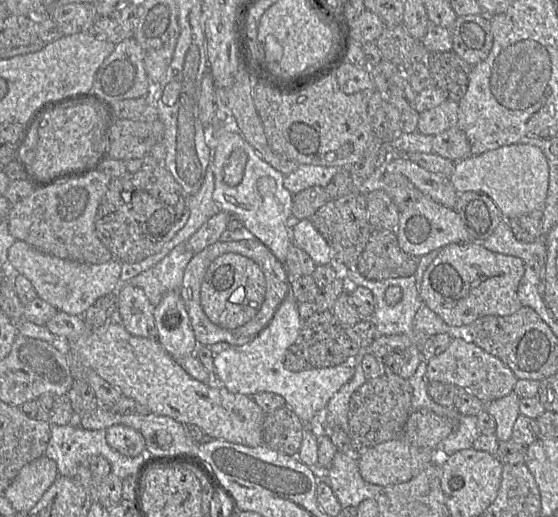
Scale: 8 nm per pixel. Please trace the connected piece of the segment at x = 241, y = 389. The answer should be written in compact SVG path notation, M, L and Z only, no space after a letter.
M290 292L276 310L269 324L251 341L241 346L232 346L213 357L215 377L213 382L228 391L252 397L258 393L271 392L284 398L305 424L304 437L296 456L305 465L317 469L319 439L308 428L312 419L322 414L330 399L354 376L351 362L326 368L308 368L301 372L291 372L283 365L283 358L290 346L300 341L302 320L298 312L298 302Z

